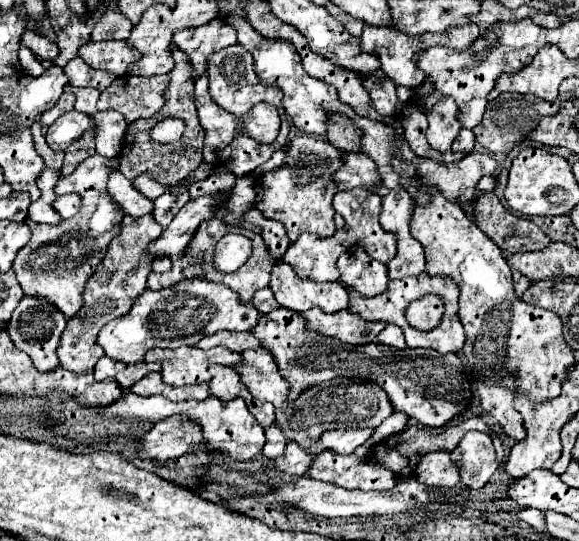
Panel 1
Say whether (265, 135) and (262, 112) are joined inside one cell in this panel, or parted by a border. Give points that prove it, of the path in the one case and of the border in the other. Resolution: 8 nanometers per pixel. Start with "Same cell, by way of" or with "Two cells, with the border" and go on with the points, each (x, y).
Same cell, by way of (268, 124)

